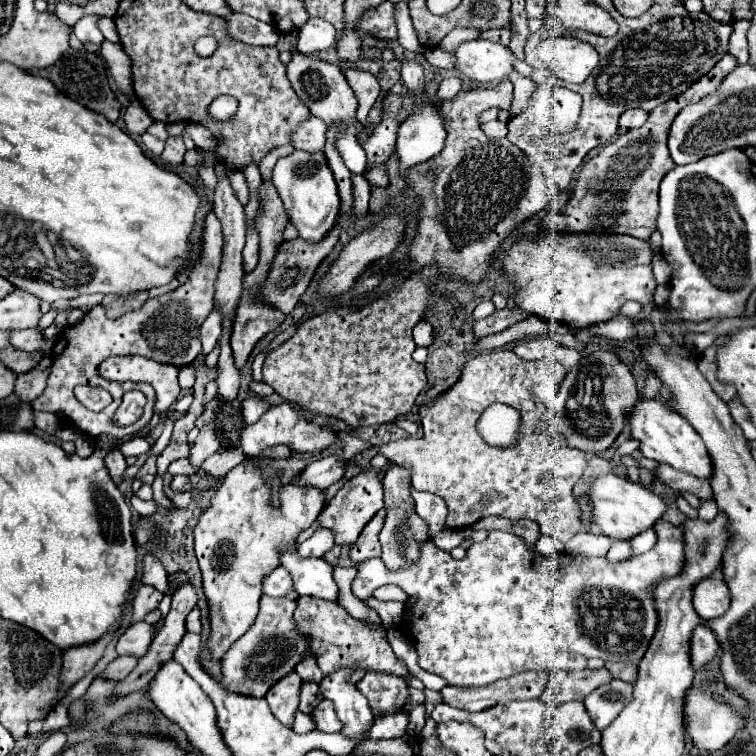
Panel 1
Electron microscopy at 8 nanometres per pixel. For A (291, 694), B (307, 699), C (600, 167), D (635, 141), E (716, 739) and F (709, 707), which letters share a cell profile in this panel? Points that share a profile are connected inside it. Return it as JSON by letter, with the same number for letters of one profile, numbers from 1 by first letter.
{"A":1,"B":2,"C":3,"D":3,"E":4,"F":4}

